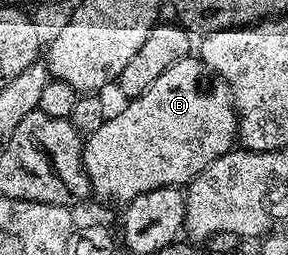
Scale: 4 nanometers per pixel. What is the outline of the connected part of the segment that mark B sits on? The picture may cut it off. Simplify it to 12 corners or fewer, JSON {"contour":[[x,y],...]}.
{"contour":[[193,56],[83,142],[94,195],[181,188],[238,141]]}

